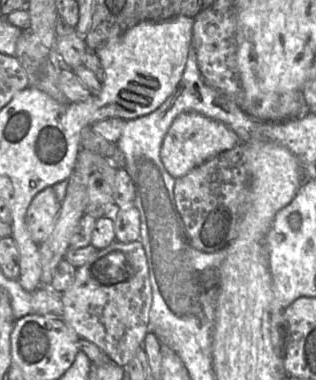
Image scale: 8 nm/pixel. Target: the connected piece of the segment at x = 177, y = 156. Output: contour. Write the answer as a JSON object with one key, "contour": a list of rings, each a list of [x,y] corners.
{"contour":[[[185,112],[175,118],[166,133],[160,157],[168,173],[175,179],[185,176],[210,158],[241,144],[228,125],[196,112]]]}

